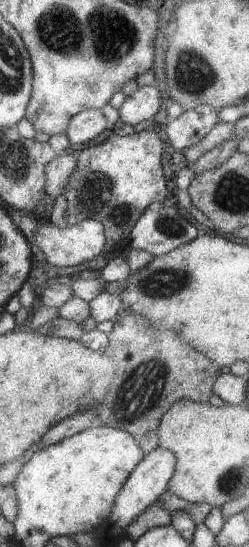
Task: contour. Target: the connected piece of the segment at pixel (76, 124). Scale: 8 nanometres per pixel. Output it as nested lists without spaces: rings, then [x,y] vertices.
[[[85,109],[71,119],[67,136],[73,145],[87,144],[109,128],[112,127],[102,109]]]

